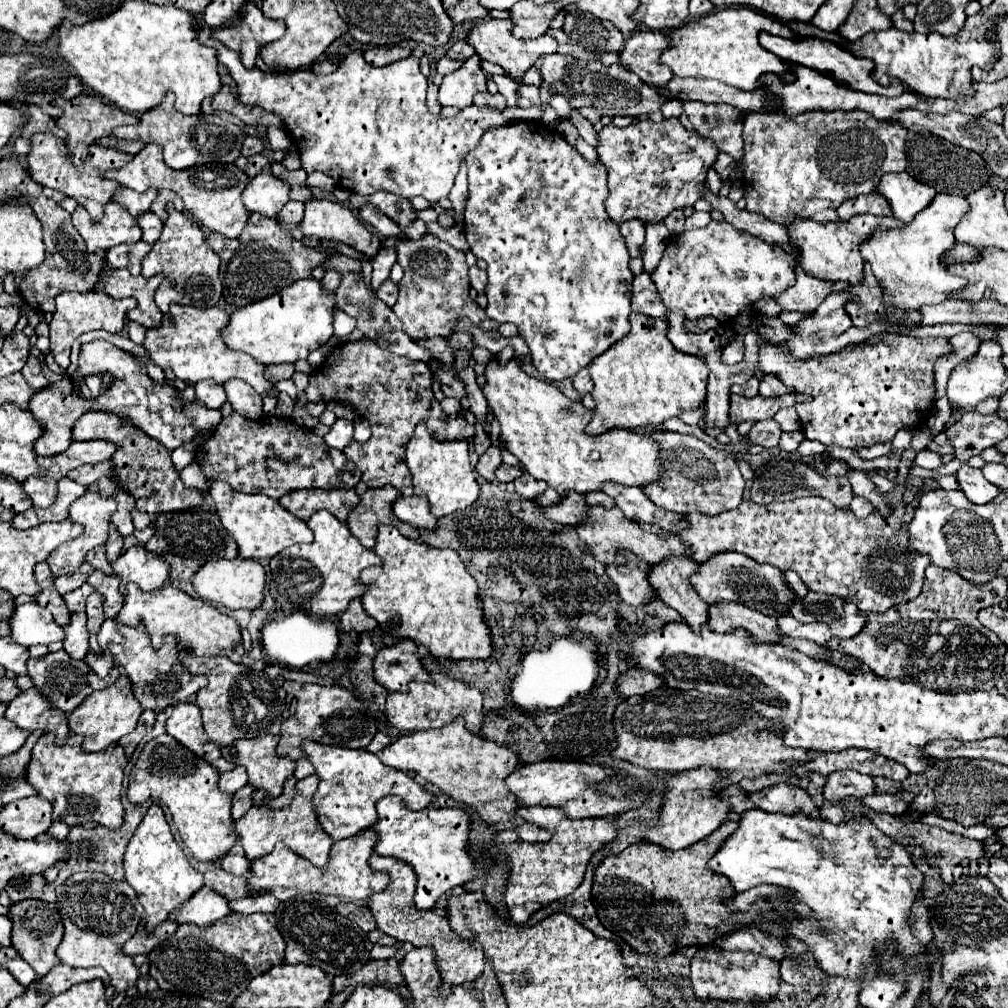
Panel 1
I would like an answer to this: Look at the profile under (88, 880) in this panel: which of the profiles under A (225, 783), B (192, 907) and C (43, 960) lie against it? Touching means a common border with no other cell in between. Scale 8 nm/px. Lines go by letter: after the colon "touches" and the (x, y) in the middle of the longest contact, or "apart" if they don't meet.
A: apart
B: apart
C: touches (63, 932)

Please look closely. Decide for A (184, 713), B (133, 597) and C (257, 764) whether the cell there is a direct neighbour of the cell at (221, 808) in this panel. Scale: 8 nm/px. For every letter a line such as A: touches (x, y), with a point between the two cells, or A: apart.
A: touches (193, 752)
B: apart
C: apart

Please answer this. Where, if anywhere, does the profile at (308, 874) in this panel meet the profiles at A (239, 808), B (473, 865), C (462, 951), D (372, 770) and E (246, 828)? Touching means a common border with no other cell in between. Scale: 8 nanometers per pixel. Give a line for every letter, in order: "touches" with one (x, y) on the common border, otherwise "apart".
A: apart
B: touches (376, 838)
C: touches (380, 870)
D: touches (353, 835)
E: touches (298, 854)

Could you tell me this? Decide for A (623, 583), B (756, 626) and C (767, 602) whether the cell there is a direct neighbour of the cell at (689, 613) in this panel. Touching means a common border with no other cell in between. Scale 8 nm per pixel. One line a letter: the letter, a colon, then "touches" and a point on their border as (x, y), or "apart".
A: touches (651, 582)
B: touches (710, 614)
C: touches (695, 588)

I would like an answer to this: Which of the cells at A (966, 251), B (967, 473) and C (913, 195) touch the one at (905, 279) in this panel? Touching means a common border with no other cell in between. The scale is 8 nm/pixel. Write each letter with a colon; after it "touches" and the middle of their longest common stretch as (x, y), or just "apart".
A: touches (945, 251)
B: apart
C: touches (921, 210)

